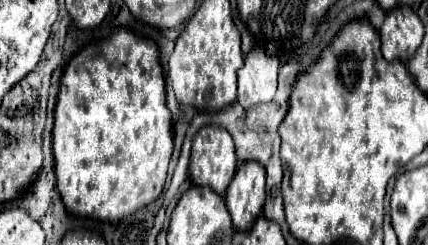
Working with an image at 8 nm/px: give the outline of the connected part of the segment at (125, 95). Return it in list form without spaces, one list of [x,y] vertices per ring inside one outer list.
[[[116,29],[99,44],[99,52],[87,45],[74,55],[61,77],[55,105],[53,155],[57,191],[69,213],[103,222],[118,223],[127,215],[153,203],[167,179],[167,165],[173,153],[171,113],[165,103],[165,77],[157,45],[151,39]]]

